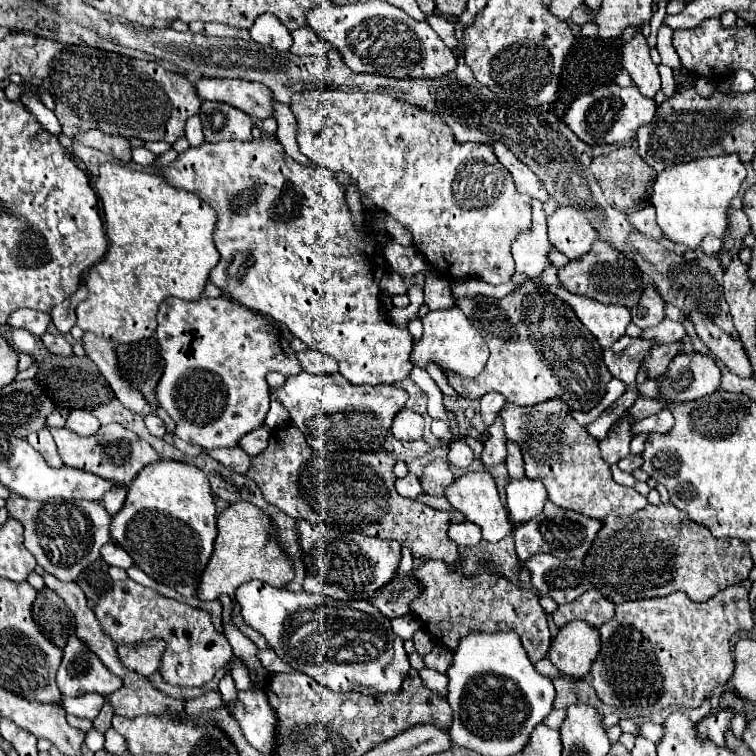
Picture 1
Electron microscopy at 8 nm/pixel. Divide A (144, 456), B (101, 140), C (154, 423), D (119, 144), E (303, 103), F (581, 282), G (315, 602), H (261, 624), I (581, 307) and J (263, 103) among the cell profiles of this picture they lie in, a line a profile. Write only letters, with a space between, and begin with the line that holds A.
A
B D
C
E
F
G H
I
J

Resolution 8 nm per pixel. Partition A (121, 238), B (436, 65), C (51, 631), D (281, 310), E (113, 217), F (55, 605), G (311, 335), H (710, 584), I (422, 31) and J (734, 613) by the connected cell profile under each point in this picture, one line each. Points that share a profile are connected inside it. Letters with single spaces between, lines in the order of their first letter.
A E
B I
C F
D G
H
J

